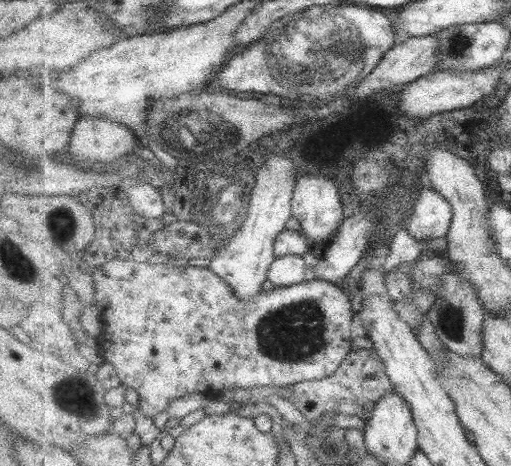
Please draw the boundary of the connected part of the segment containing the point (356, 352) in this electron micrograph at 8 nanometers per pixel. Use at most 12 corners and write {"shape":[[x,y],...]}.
{"shape":[[354,349],[332,376],[288,386],[311,422],[369,419],[395,390],[378,351]]}

